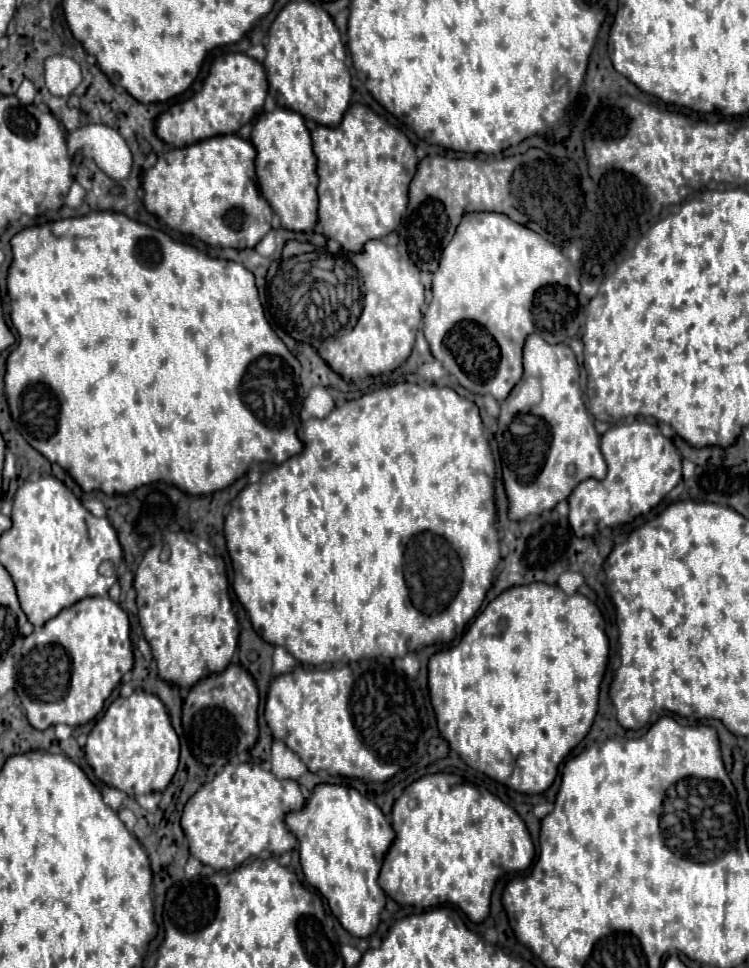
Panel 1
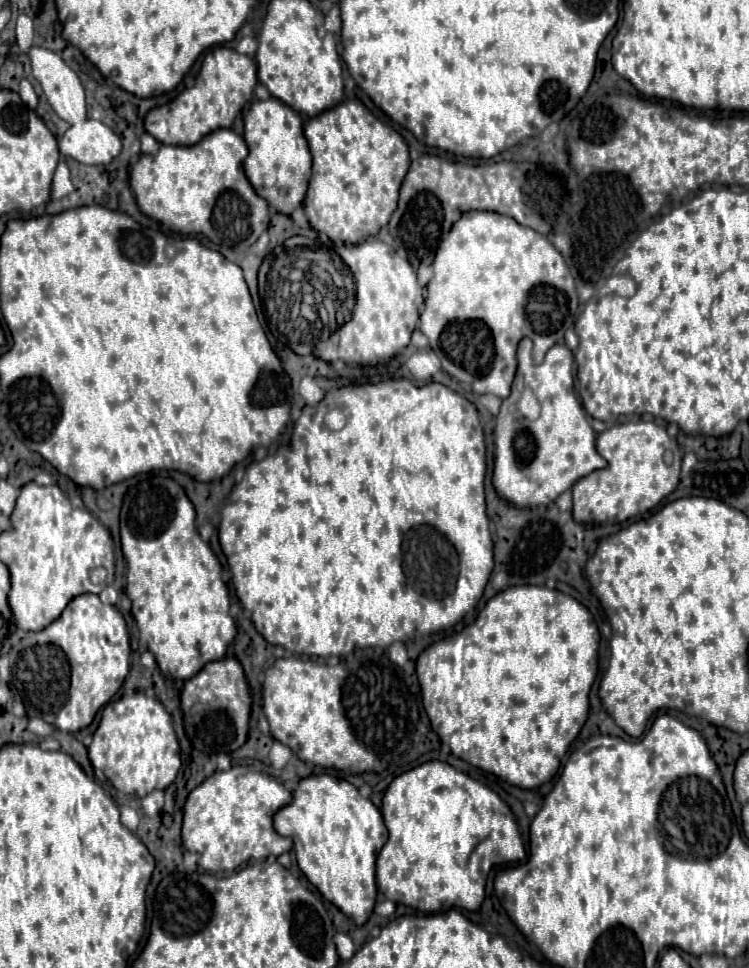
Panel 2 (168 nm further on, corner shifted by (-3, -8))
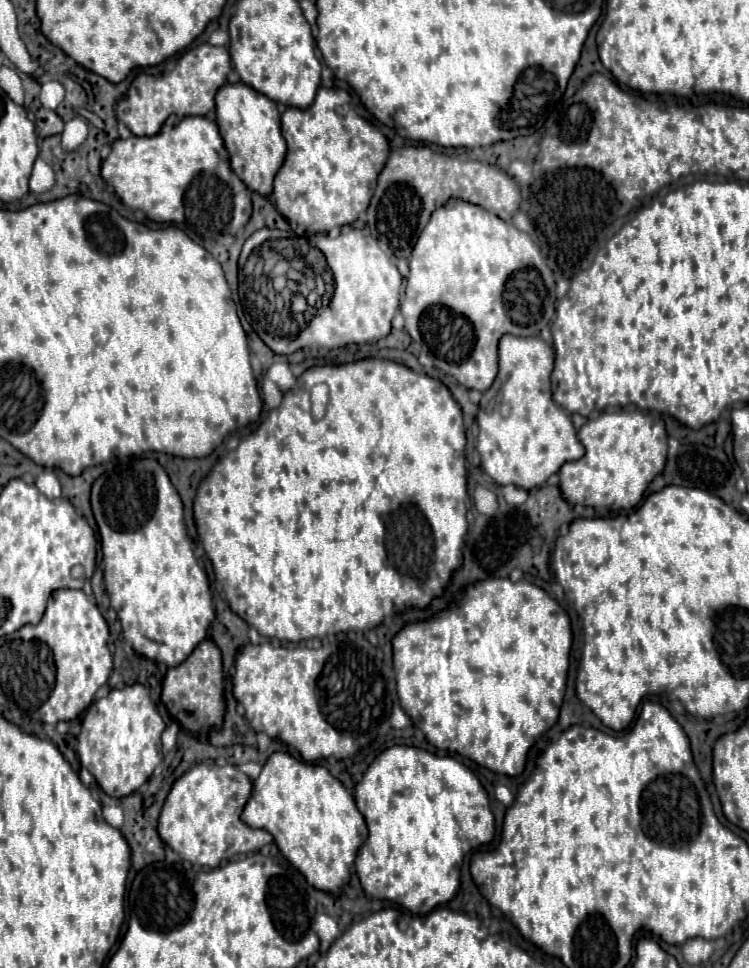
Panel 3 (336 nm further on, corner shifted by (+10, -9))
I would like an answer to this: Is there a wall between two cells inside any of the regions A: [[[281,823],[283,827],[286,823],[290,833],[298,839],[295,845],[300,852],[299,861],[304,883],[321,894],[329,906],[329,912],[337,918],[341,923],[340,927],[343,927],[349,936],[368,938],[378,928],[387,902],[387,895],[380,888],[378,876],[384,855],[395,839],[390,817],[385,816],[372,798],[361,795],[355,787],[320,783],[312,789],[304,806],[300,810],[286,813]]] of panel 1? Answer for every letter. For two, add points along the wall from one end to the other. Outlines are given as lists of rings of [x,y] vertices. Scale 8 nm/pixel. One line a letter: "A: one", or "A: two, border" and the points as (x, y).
A: one

